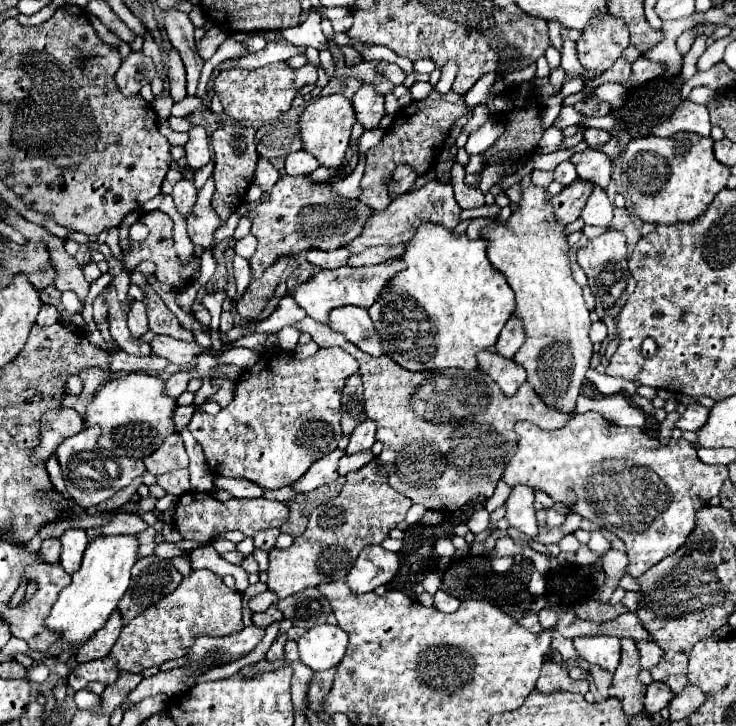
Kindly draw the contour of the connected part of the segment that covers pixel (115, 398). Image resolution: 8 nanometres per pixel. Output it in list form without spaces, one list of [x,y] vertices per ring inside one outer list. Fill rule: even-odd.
[[[128,373],[126,377],[108,381],[96,395],[92,395],[88,405],[88,419],[86,425],[100,425],[102,437],[100,447],[112,451],[118,457],[132,457],[144,459],[160,447],[160,443],[170,435],[176,433],[174,427],[174,411],[176,399],[166,395],[166,381],[158,375],[148,373]]]

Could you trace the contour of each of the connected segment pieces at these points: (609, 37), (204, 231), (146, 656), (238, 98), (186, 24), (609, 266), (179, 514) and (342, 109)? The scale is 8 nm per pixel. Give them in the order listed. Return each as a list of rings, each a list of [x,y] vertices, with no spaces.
[[[600,13],[588,27],[584,27],[582,37],[576,41],[578,61],[590,75],[602,75],[608,71],[630,43],[630,31],[624,19]]]
[[[212,177],[206,181],[204,189],[198,191],[198,199],[194,205],[194,211],[188,215],[188,235],[194,245],[202,249],[212,249],[214,243],[214,231],[222,225],[218,215],[212,211],[212,195],[214,195],[214,181]]]
[[[200,569],[184,577],[172,595],[148,607],[130,625],[126,625],[112,647],[110,657],[116,659],[120,671],[142,673],[148,667],[158,667],[170,659],[184,657],[196,637],[224,637],[242,629],[242,595],[226,587],[220,575]]]
[[[272,63],[260,69],[228,69],[214,77],[214,91],[222,101],[224,113],[234,121],[274,121],[290,109],[298,89],[294,85],[294,69],[288,63]]]
[[[168,11],[164,13],[164,29],[168,33],[168,39],[172,47],[178,51],[186,65],[188,73],[188,95],[196,95],[200,71],[204,65],[204,59],[196,53],[194,45],[194,25],[186,13],[180,11]]]
[[[608,227],[606,233],[602,233],[594,239],[588,239],[588,243],[578,249],[578,265],[588,275],[590,289],[592,289],[592,295],[596,299],[598,317],[604,317],[604,315],[616,317],[636,287],[636,281],[630,277],[630,271],[628,271],[626,237],[620,231]]]
[[[188,491],[180,497],[176,505],[176,521],[174,525],[180,529],[182,537],[188,541],[208,543],[214,535],[230,529],[242,531],[246,537],[254,537],[258,531],[268,527],[280,527],[288,519],[288,503],[270,501],[270,499],[228,499],[218,501],[212,493],[196,493]]]
[[[340,93],[320,97],[312,103],[308,103],[304,113],[300,115],[300,131],[302,131],[304,149],[308,153],[312,153],[318,159],[318,163],[324,167],[340,167],[344,153],[350,145],[350,131],[352,131],[354,123],[356,123],[354,107],[352,107],[350,99],[346,99]]]

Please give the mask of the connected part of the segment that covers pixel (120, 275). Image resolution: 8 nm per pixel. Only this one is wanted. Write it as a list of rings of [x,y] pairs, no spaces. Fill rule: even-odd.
[[[114,257],[108,261],[108,267],[114,275],[114,281],[108,287],[106,293],[106,303],[108,303],[108,323],[110,323],[110,333],[116,345],[130,353],[130,355],[150,355],[150,343],[136,339],[130,335],[128,325],[126,325],[126,315],[128,315],[128,287],[130,287],[130,273],[120,267],[120,261]]]

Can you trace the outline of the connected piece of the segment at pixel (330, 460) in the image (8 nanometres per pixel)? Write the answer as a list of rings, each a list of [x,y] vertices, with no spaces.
[[[334,449],[330,455],[318,459],[308,471],[306,475],[294,483],[294,489],[298,493],[308,493],[314,491],[320,485],[328,485],[332,481],[338,479],[338,459],[346,453],[346,449]]]

